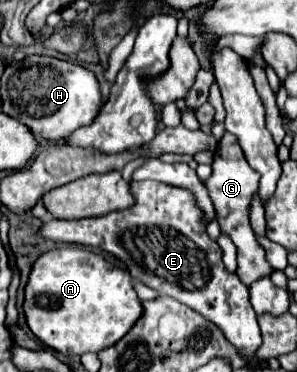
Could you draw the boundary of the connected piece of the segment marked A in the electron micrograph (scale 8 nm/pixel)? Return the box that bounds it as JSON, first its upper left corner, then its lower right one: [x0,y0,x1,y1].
[22,247,142,355]

